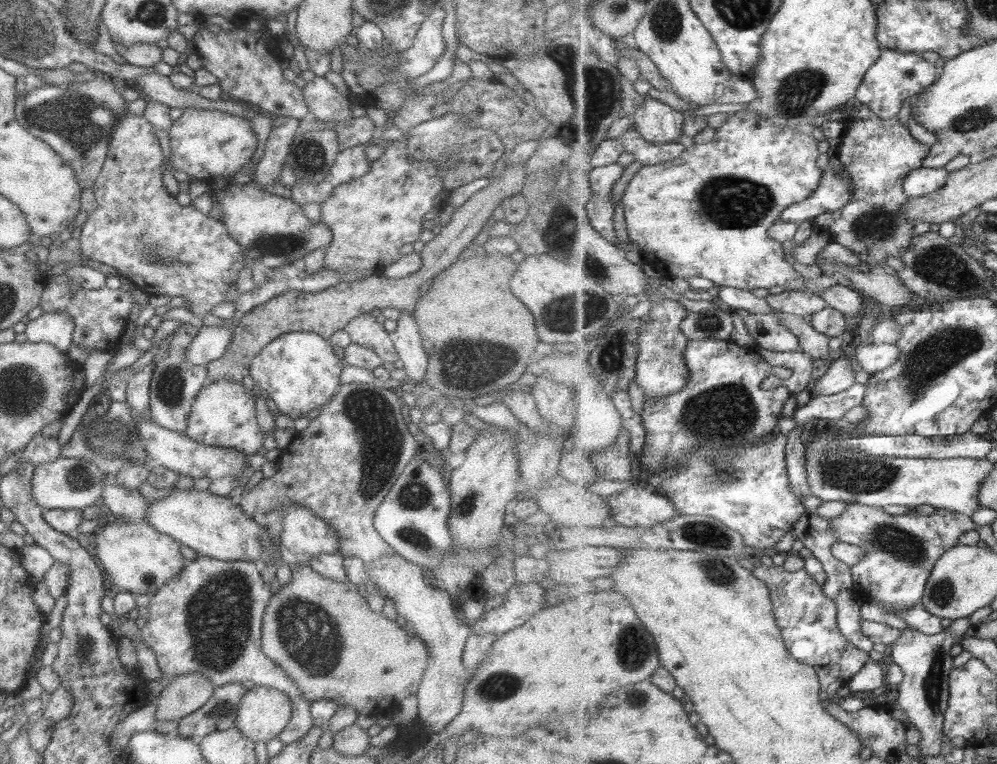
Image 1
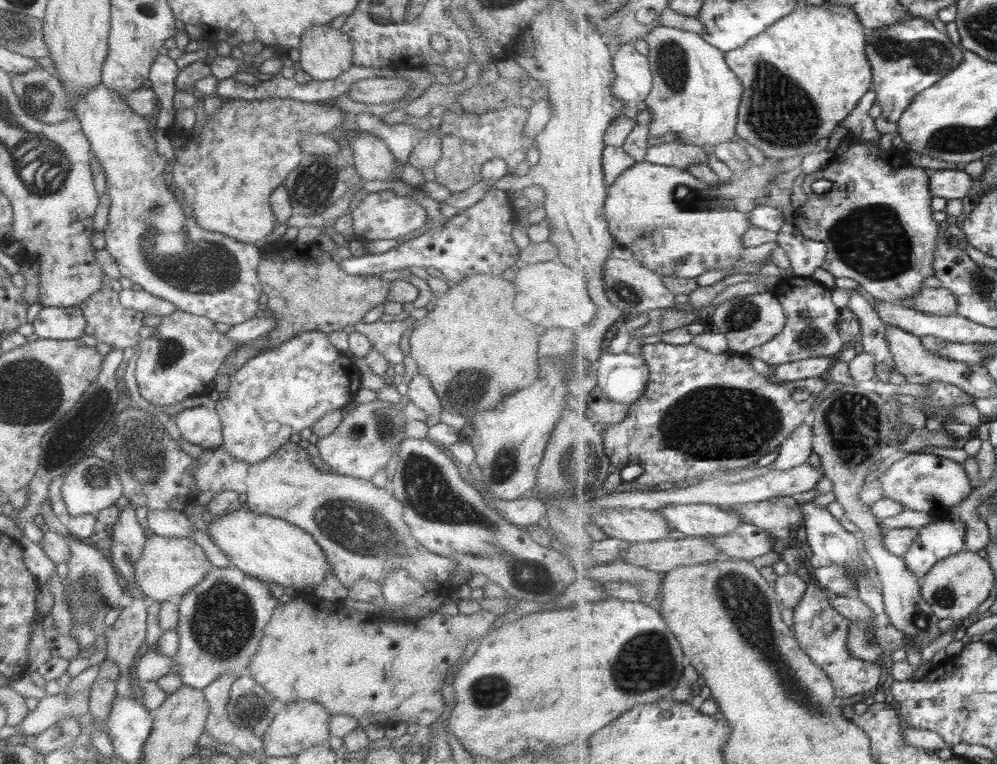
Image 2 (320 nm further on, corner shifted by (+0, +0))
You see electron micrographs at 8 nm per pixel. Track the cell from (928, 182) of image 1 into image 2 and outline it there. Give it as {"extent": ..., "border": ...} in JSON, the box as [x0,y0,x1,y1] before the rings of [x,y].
{"extent":[930,169,977,200],"border":[[[938,169],[930,176],[933,196],[948,200],[965,198],[977,182],[962,170]]]}

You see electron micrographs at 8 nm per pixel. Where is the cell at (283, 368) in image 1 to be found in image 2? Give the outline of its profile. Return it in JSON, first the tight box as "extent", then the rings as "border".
{"extent":[214,331,360,464],"border":[[[305,331],[277,347],[272,349],[267,349],[262,353],[257,354],[254,358],[247,360],[243,366],[240,366],[233,374],[228,376],[229,385],[224,394],[223,398],[219,398],[218,401],[214,403],[214,411],[219,417],[219,422],[221,425],[222,443],[220,444],[229,456],[239,462],[244,462],[245,464],[255,464],[256,462],[261,462],[265,460],[268,456],[271,456],[282,444],[287,443],[291,437],[301,432],[303,428],[310,428],[311,424],[315,424],[324,414],[327,412],[333,412],[333,410],[341,409],[351,400],[353,400],[354,395],[360,389],[360,376],[352,363],[352,359],[349,355],[337,351],[333,346],[330,345],[327,340],[327,335],[321,331]]]}

